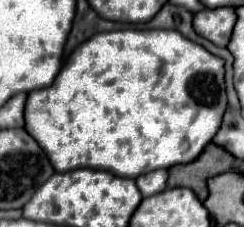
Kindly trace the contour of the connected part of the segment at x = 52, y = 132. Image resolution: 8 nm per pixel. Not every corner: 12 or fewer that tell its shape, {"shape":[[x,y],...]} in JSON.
{"shape":[[180,31],[80,43],[24,129],[58,173],[192,163],[224,59]]}

